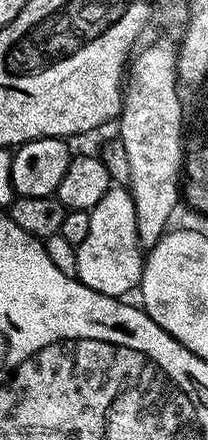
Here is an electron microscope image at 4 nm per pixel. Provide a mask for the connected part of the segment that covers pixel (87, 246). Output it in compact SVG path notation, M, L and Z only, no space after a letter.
M124 185L109 187L106 197L92 207L88 216L90 229L86 232L86 241L76 247L78 269L75 276L82 285L103 295L128 297L131 291L133 294L139 288L146 258L138 241L131 190Z

